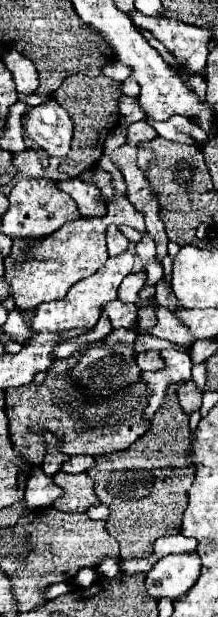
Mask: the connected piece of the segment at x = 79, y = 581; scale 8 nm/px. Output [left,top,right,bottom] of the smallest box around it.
[75,568,97,588]

